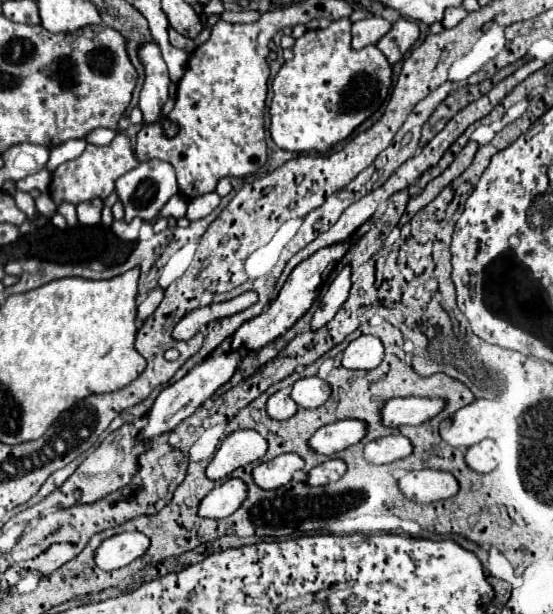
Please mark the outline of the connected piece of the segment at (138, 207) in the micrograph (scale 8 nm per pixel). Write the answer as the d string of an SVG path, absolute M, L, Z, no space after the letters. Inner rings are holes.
M150 159L140 163L136 169L124 173L118 181L116 181L116 193L118 199L124 205L124 219L130 223L134 217L140 217L142 221L152 221L160 209L168 203L168 199L172 195L178 193L178 183L176 183L176 173L174 167L162 159Z

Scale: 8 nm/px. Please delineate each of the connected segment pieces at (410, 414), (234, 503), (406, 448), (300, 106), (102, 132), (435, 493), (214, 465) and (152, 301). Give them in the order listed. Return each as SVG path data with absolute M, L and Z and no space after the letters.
M404 397L390 399L382 407L382 423L386 427L400 425L420 425L444 409L442 399L426 399L426 397Z
M228 479L220 487L212 489L200 501L198 515L200 517L214 517L214 519L228 517L242 505L244 499L246 499L246 485L244 485L244 481L242 479Z
M388 435L388 437L368 441L364 445L364 459L376 465L404 459L410 453L412 453L412 445L404 435Z
M350 19L332 21L326 29L306 31L294 45L294 59L286 61L272 81L274 99L270 105L270 137L272 141L292 153L326 153L336 143L344 141L352 131L372 117L386 101L392 85L392 65L386 55L376 47L368 45L360 51L352 49Z
M96 129L96 131L92 131L88 137L86 137L86 141L88 143L92 143L92 145L108 145L112 139L114 139L114 135L116 135L116 131L114 129Z
M420 469L420 471L408 471L404 477L400 477L398 487L410 501L434 503L456 495L458 481L452 473L446 471Z
M252 429L234 431L222 441L218 451L214 453L212 461L206 467L206 477L212 481L224 479L234 469L262 459L266 449L268 443L260 433Z
M160 287L152 289L152 291L142 299L142 303L138 305L138 319L140 319L140 321L146 321L146 319L156 311L156 307L158 307L160 301L162 301L162 297L164 297L164 289L160 289Z

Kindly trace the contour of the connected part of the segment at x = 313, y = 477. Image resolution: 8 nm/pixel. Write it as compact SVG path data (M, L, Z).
M330 459L330 461L320 463L308 471L306 485L310 485L310 487L328 485L332 481L338 481L344 473L346 473L346 463L342 459Z

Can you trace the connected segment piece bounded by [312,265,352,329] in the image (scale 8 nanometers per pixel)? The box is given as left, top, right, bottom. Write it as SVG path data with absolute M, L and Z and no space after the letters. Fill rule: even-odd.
M346 265L340 275L334 279L334 283L330 285L330 289L326 291L320 307L316 309L314 317L312 317L312 329L320 329L324 327L334 315L336 311L342 307L342 303L348 299L350 295L350 287L352 287L352 281L350 281L350 265Z

